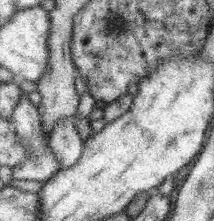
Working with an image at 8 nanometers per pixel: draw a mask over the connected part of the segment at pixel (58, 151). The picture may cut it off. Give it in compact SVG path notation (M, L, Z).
M74 116L62 117L54 123L47 139L59 169L68 169L82 155L83 138L78 135Z

